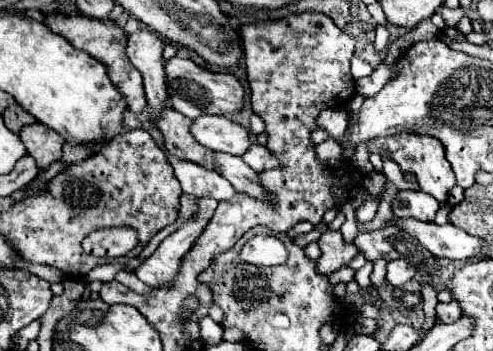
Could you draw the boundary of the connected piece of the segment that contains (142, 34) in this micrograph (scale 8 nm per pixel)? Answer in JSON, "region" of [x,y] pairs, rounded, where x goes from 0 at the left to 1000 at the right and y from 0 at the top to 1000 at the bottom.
{"region":[[[280,80],[260,97],[256,154],[264,177],[284,199],[292,222],[292,256],[300,285],[300,319],[316,330],[325,308],[337,302],[337,234],[333,234],[333,165],[329,165],[333,120],[304,85]]]}

